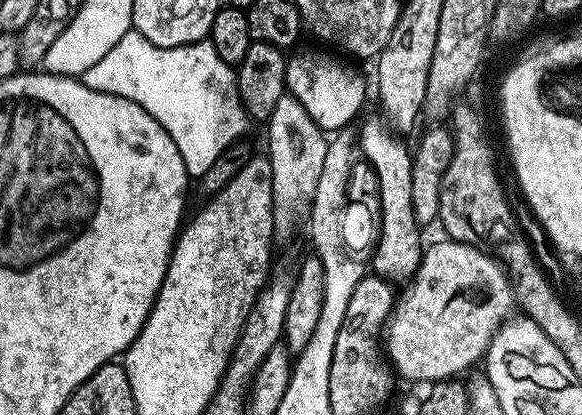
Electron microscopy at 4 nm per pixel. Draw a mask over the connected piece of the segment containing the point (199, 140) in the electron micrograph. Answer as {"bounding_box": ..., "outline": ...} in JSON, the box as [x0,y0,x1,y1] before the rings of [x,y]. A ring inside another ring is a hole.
{"bounding_box":[82,31,250,179],"outline":[[[130,31],[94,63],[94,67],[87,69],[82,75],[86,87],[97,89],[103,93],[116,93],[122,99],[130,99],[138,103],[151,117],[159,123],[174,139],[178,151],[182,155],[182,163],[186,167],[189,178],[199,179],[222,151],[237,144],[244,133],[244,128],[250,125],[240,96],[236,90],[236,74],[233,66],[226,64],[214,51],[211,40],[195,41],[182,47],[158,47],[150,43],[142,34]]]}

